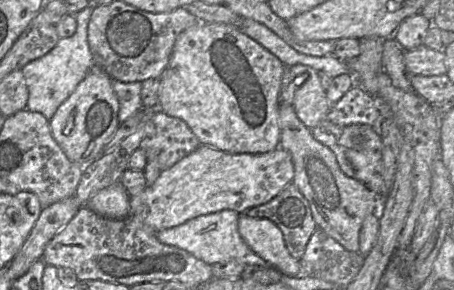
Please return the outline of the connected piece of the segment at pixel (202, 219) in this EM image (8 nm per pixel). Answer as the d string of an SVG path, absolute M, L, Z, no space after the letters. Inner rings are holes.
M232 210L202 215L182 225L159 231L157 238L162 244L183 249L210 266L235 261L245 266L271 267L268 262L254 253L241 238L238 232L239 216L240 214Z

